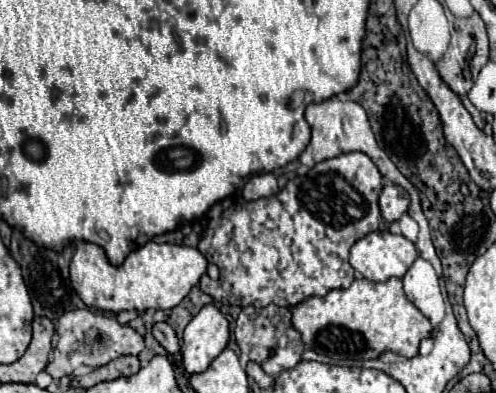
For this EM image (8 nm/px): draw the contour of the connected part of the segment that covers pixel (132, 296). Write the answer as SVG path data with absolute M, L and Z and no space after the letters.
M149 241L145 247L127 255L125 263L119 267L109 265L101 247L93 243L77 243L71 261L71 285L79 293L87 307L121 313L121 311L147 311L147 309L173 309L187 293L199 283L201 275L207 271L207 259L193 247L155 243Z

